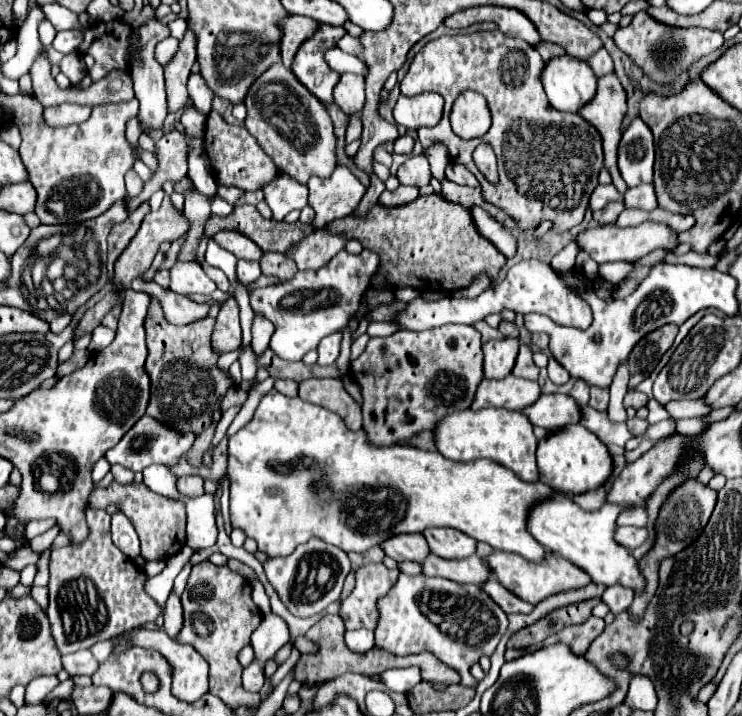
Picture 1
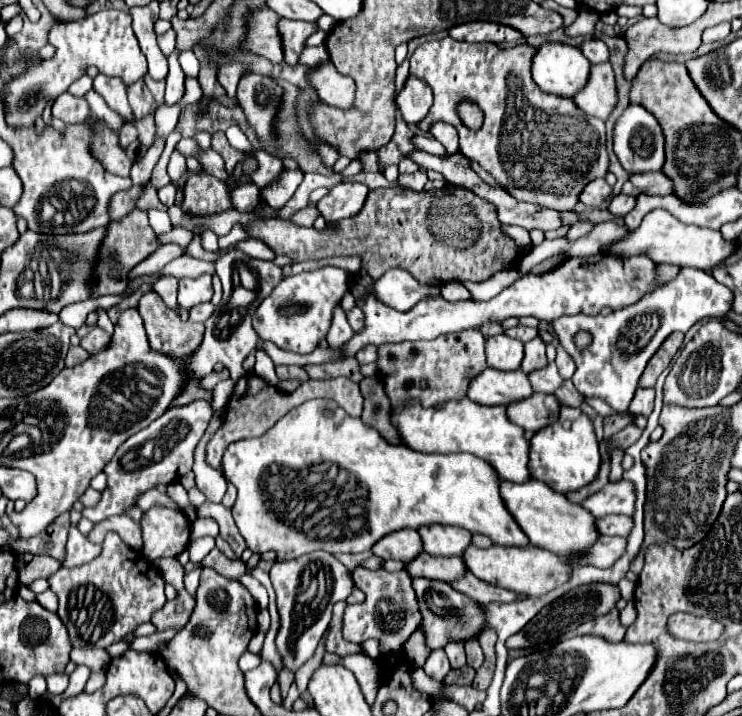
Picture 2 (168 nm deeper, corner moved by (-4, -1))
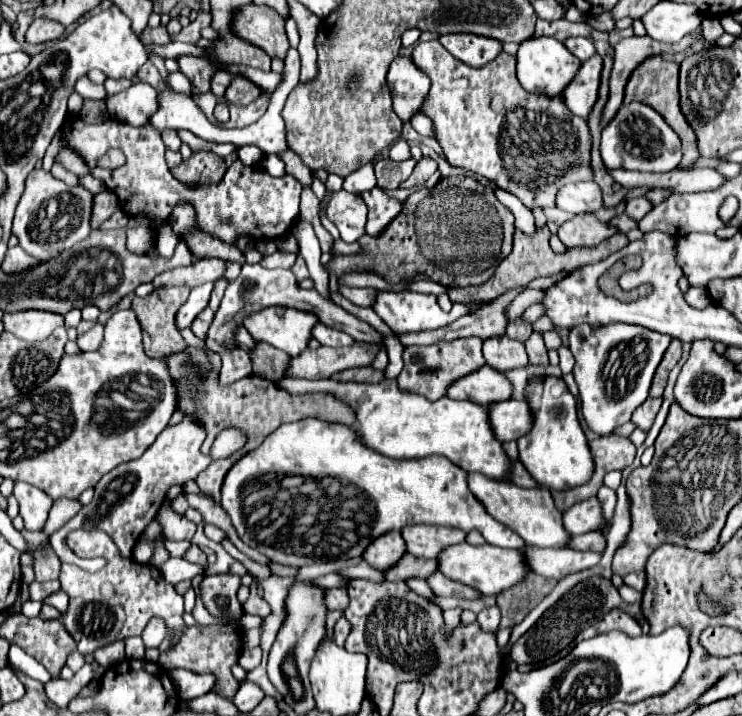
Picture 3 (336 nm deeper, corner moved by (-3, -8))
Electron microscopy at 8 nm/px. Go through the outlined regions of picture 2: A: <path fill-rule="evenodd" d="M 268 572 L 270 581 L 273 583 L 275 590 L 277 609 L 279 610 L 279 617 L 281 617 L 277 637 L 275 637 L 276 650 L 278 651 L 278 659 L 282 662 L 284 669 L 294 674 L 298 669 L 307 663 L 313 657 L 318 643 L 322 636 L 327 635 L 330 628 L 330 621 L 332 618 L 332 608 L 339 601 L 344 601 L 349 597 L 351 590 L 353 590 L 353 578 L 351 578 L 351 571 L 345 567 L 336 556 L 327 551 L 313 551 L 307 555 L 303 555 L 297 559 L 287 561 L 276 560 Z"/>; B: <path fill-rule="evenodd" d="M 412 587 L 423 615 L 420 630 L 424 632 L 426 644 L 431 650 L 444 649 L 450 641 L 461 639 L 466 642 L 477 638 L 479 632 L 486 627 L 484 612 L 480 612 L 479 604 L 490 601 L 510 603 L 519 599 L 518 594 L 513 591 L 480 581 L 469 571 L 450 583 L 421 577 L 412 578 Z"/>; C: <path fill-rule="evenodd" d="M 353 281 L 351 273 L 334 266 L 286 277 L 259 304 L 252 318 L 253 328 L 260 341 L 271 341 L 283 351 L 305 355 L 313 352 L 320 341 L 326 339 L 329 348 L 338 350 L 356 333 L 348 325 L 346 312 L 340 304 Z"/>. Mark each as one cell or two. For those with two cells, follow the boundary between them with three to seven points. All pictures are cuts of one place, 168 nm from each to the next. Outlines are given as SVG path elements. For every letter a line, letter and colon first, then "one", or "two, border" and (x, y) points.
A: one
B: two, border (450, 583), (453, 588), (478, 604)
C: two, border (339, 304), (332, 310), (326, 338)

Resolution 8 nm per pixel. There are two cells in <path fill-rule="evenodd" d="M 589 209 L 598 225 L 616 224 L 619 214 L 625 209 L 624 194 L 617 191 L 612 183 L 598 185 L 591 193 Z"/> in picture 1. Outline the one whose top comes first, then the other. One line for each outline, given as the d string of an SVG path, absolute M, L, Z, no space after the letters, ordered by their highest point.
M614 184L598 185L595 191L591 193L589 209L591 211L601 210L605 205L617 201L624 201L624 194L617 191Z
M624 201L611 202L601 210L592 211L592 218L598 225L616 224L617 218L625 209Z

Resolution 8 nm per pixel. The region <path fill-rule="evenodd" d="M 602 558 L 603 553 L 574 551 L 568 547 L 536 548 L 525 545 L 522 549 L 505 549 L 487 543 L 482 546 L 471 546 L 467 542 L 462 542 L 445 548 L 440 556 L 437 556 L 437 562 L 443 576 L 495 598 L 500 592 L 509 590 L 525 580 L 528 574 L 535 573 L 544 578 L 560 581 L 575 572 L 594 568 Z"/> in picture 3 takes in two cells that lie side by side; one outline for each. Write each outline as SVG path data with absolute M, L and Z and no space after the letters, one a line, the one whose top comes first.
M462 542L447 547L440 556L437 556L437 562L443 576L471 586L481 594L493 598L500 592L519 584L528 574L531 574L530 568L527 567L526 556L523 556L521 549L505 549L487 543L482 546L471 546L467 542Z
M525 545L521 550L531 573L557 581L575 572L594 568L603 558L603 553L574 551L568 547L536 548Z

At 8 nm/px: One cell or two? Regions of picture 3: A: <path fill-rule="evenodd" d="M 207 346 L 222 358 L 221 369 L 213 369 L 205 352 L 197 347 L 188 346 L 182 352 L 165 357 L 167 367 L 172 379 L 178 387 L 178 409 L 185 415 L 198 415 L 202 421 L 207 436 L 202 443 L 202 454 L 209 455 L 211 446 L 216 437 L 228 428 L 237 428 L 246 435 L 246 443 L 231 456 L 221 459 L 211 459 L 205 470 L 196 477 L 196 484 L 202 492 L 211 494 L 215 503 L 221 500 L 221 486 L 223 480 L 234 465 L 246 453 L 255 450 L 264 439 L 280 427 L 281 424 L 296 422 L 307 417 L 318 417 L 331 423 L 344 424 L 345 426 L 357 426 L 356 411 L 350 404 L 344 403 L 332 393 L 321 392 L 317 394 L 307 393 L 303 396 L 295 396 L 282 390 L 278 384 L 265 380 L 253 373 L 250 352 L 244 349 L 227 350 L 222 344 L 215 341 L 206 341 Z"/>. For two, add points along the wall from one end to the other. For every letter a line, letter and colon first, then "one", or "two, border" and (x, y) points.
A: two, border (219, 371), (218, 382), (223, 386), (229, 385), (237, 379), (252, 373)

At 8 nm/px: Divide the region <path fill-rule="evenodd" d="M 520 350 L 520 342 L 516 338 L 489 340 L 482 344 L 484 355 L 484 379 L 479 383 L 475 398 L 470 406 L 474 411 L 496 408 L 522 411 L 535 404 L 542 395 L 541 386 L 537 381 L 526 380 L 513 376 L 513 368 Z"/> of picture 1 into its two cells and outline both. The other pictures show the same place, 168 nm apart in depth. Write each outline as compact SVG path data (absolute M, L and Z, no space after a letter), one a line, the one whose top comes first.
M516 338L489 340L482 344L484 355L484 379L502 380L512 374L520 342Z
M509 374L502 380L483 379L470 406L474 411L496 408L522 411L535 404L542 395L537 381L526 380Z

